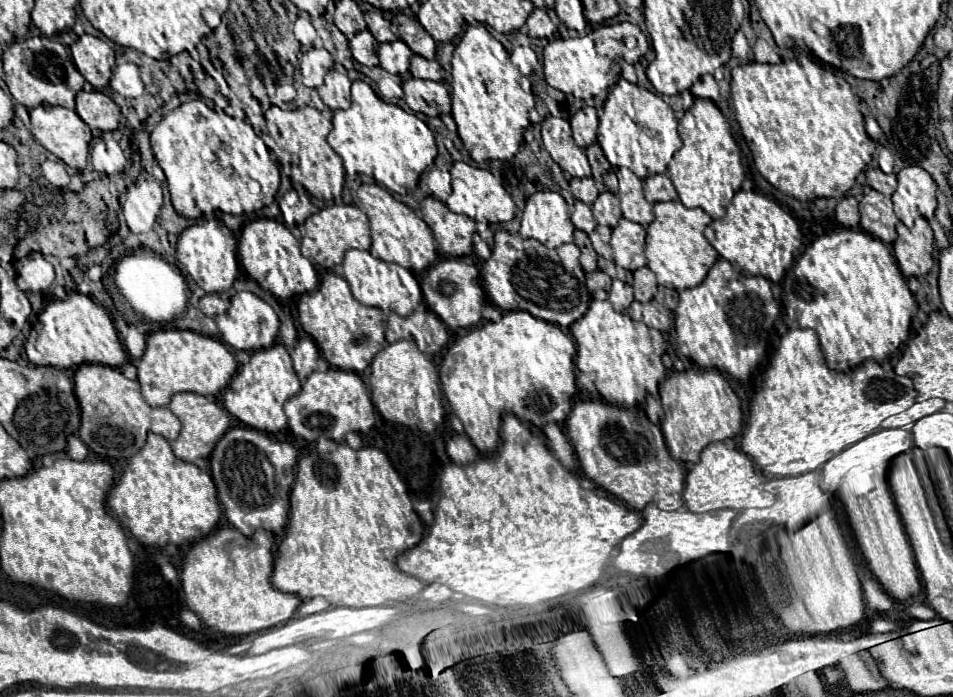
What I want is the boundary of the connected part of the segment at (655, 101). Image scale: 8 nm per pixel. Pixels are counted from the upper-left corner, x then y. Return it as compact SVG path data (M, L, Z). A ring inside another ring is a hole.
M620 77L604 103L598 125L598 145L612 167L628 167L640 179L646 179L648 175L666 173L672 155L682 147L676 125L674 111L656 93Z

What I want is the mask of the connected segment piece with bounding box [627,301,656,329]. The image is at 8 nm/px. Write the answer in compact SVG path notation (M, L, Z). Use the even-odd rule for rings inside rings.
M633 301L630 307L627 310L627 314L635 321L642 321L645 323L649 328L655 328L656 327L650 327L646 321L644 321L644 305L646 303L640 303L638 301Z

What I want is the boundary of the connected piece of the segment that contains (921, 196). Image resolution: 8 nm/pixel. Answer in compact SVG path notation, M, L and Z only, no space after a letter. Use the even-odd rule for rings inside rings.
M904 167L898 173L898 183L906 185L908 193L916 197L918 211L930 219L936 209L936 183L922 167Z

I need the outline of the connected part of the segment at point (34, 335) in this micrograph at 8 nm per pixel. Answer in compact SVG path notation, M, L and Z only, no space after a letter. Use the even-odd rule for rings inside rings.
M78 291L68 293L66 299L56 299L48 303L48 307L38 315L38 322L32 326L24 347L30 363L62 369L82 363L120 367L128 359L108 313L88 295L82 295Z

